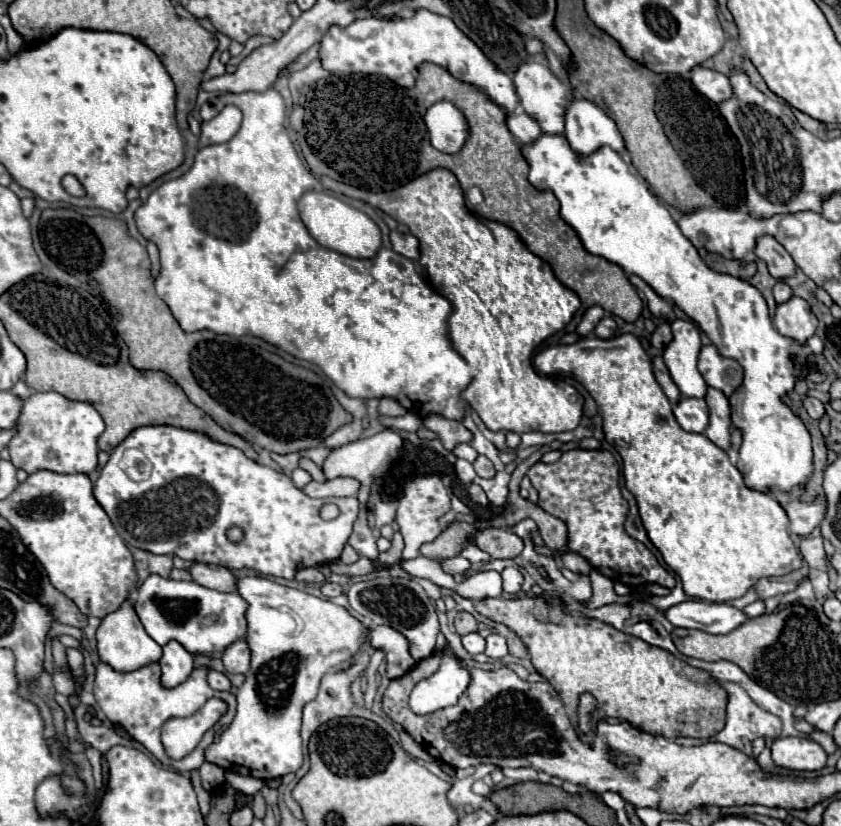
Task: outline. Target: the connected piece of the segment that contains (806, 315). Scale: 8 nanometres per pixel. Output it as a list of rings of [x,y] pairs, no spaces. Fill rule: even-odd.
[[[793,295],[789,301],[777,305],[773,325],[781,335],[805,343],[817,329],[817,317],[805,299]]]

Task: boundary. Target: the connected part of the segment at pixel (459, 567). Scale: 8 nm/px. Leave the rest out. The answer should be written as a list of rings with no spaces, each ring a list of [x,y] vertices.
[[[457,555],[457,557],[453,557],[453,559],[443,559],[443,561],[441,561],[441,567],[443,567],[447,573],[451,573],[451,575],[459,575],[459,573],[465,573],[467,569],[471,569],[471,561],[467,561],[465,557]]]

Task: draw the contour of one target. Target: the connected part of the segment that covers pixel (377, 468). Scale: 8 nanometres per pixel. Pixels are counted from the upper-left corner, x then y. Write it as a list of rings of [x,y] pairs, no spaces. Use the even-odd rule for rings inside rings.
[[[385,427],[383,431],[379,431],[377,435],[373,437],[367,437],[367,439],[359,439],[359,441],[353,441],[353,443],[347,443],[347,445],[341,445],[337,449],[333,449],[325,463],[323,463],[323,473],[327,479],[335,479],[335,477],[355,477],[361,481],[361,493],[359,493],[359,501],[361,501],[361,507],[365,507],[367,499],[369,499],[369,485],[373,479],[377,477],[383,477],[391,463],[397,459],[399,455],[399,449],[403,445],[403,439],[399,435],[399,431],[391,429],[391,427]]]

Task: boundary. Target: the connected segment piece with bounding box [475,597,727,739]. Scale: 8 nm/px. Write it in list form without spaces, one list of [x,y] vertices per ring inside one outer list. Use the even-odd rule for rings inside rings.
[[[487,597],[475,601],[475,609],[481,615],[507,625],[521,637],[521,641],[529,649],[529,657],[535,671],[541,673],[561,695],[569,717],[577,717],[579,697],[581,693],[587,691],[597,699],[597,713],[601,713],[601,719],[619,717],[629,725],[633,725],[635,729],[651,735],[709,739],[715,733],[719,733],[725,725],[727,697],[723,687],[717,685],[709,673],[701,673],[701,669],[689,667],[685,661],[677,659],[667,649],[649,645],[637,637],[629,637],[597,619],[573,617],[561,609],[549,609],[549,605],[545,605],[545,601],[541,601],[539,597],[515,597],[515,599]]]

